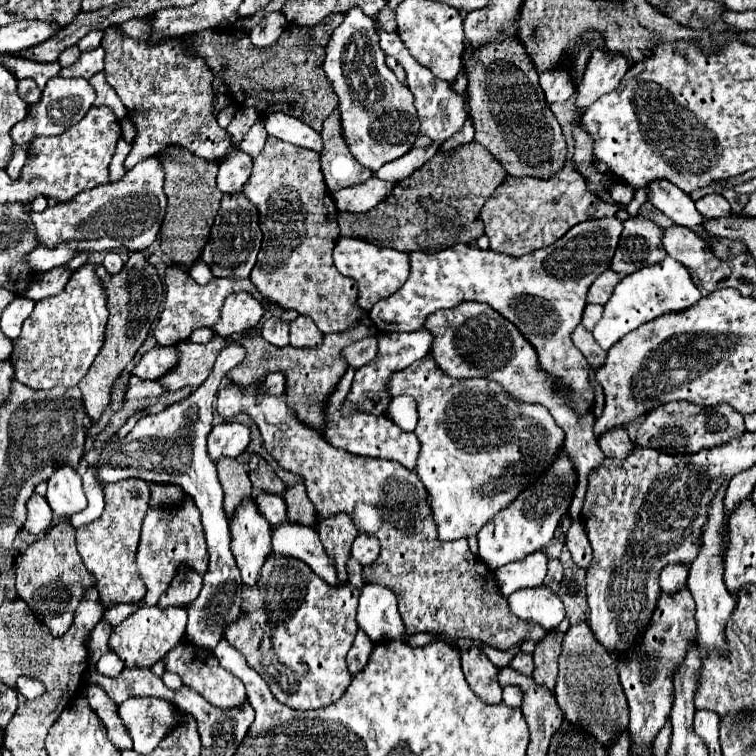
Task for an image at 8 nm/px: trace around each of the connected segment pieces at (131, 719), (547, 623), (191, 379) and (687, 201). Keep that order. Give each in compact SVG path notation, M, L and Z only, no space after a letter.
M131 699L119 705L119 715L123 717L137 753L151 753L155 745L167 735L167 729L179 721L181 713L175 705L163 699Z
M544 584L515 591L508 597L508 604L517 617L538 623L545 631L555 629L565 617L561 599Z
M215 335L205 345L197 345L191 341L179 343L179 347L183 349L183 357L179 359L179 369L175 369L175 373L167 373L167 377L161 379L163 385L167 385L169 391L177 391L183 387L199 387L209 377L219 351L225 349L229 341L231 339Z
M653 181L649 187L649 203L663 211L671 221L675 221L681 227L691 229L697 237L705 241L705 245L713 247L713 233L709 233L703 227L703 217L699 217L699 211L695 209L695 203L689 195L685 195L681 189L671 185L669 181Z

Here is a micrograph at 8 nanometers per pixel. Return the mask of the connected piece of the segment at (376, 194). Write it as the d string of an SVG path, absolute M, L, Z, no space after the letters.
M373 177L371 181L365 181L363 185L347 187L347 189L335 191L331 195L333 195L333 201L339 211L365 213L365 211L373 209L379 201L383 201L383 197L387 197L393 187L395 187L393 183Z

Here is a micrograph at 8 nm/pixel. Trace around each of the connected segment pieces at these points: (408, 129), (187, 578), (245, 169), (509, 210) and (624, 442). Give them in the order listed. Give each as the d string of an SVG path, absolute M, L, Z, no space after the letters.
M349 9L343 23L333 31L323 69L339 97L343 135L351 153L363 167L377 171L385 163L411 151L419 135L413 93L407 85L399 83L393 71L385 65L385 53L379 49L375 21L361 13L361 9Z
M179 567L179 575L175 577L167 593L163 593L157 605L161 609L175 607L175 605L187 607L197 599L201 585L203 585L203 577L199 577L199 573L191 573L187 567Z
M235 149L227 155L225 161L219 165L219 175L217 175L217 187L223 193L237 193L243 189L251 175L253 159L249 153Z
M567 161L565 167L551 179L507 175L483 205L481 219L485 223L485 235L489 237L493 251L521 257L553 245L577 223L609 217L617 211L619 205L609 205L599 197L591 197L583 185L583 177L579 177L579 173L571 167L571 161Z
M613 427L609 431L605 431L599 439L597 439L601 451L605 453L605 457L627 457L627 453L631 453L633 443L627 437L625 427Z

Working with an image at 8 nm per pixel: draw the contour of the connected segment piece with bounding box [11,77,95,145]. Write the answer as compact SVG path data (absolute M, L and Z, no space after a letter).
M51 77L51 81L47 81L41 101L33 107L29 107L27 117L15 125L15 129L11 131L13 141L17 145L23 145L23 141L31 141L33 137L51 137L51 135L61 135L67 127L79 123L85 113L89 111L89 107L95 101L95 89L89 81L85 79L63 79L63 77Z

